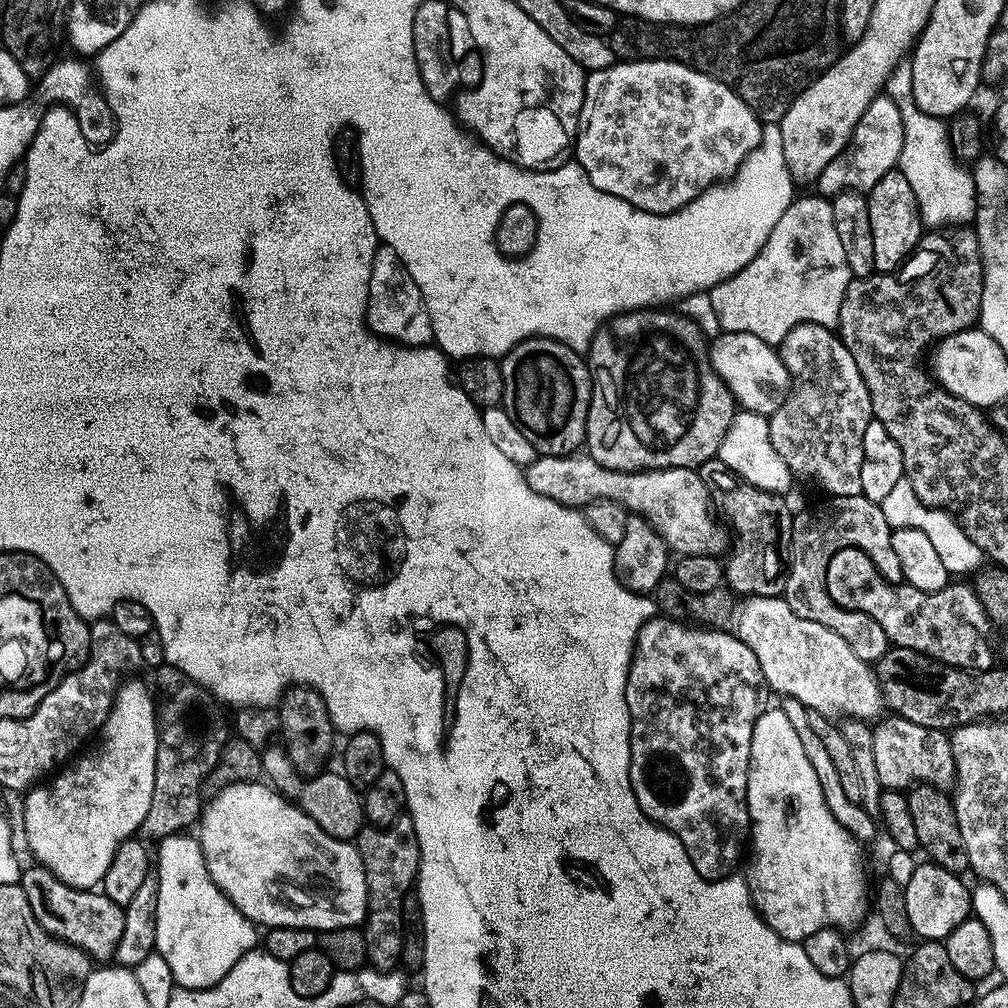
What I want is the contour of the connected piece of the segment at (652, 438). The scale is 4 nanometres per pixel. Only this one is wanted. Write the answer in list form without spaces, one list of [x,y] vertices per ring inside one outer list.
[[[642,308],[635,312],[622,312],[619,316],[613,316],[611,320],[600,325],[592,345],[586,353],[588,370],[592,374],[592,397],[590,398],[590,410],[586,422],[586,452],[594,462],[606,466],[610,470],[619,472],[643,472],[654,468],[691,468],[699,469],[701,464],[713,459],[719,453],[722,446],[722,438],[726,438],[726,430],[730,430],[730,422],[735,418],[738,405],[730,394],[730,390],[718,378],[714,366],[708,357],[709,341],[704,341],[704,332],[688,316],[679,316],[672,310],[660,308]]]

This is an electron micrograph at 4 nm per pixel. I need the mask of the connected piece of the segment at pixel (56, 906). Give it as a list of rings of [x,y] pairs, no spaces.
[[[39,866],[25,867],[20,873],[19,886],[30,898],[34,918],[57,940],[83,950],[96,962],[108,962],[115,957],[116,947],[122,938],[124,908],[110,902],[103,891],[72,888],[50,870]]]

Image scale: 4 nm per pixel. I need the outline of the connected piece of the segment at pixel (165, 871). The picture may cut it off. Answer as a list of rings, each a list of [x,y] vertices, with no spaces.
[[[177,834],[175,836],[168,836],[165,840],[159,841],[157,852],[154,852],[154,869],[158,872],[159,889],[158,889],[158,906],[156,912],[157,918],[157,938],[155,951],[166,960],[170,966],[170,972],[173,974],[175,983],[181,988],[213,988],[217,982],[222,978],[226,978],[226,974],[230,974],[230,970],[234,966],[234,962],[238,962],[246,952],[253,951],[258,944],[258,936],[256,940],[256,932],[258,932],[257,925],[252,921],[247,920],[237,908],[232,905],[230,898],[226,898],[226,894],[222,894],[219,886],[210,878],[210,870],[206,870],[206,858],[200,849],[200,841],[192,834]]]

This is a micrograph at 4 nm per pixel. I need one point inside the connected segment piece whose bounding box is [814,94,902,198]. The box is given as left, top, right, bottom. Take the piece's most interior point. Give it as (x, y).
(874, 149)

